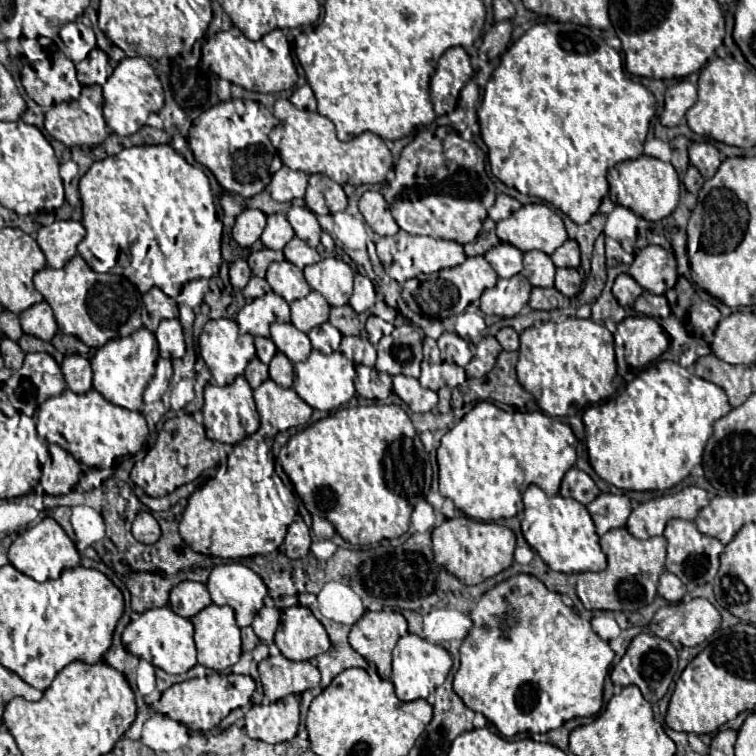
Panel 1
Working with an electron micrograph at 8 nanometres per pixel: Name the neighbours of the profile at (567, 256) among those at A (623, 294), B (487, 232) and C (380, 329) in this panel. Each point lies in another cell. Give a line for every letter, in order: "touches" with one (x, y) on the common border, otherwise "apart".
A: apart
B: apart
C: apart

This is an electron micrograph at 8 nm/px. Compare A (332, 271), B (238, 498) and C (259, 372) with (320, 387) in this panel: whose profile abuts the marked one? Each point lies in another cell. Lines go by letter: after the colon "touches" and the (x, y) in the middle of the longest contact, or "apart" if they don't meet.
A: apart
B: touches (301, 398)
C: apart

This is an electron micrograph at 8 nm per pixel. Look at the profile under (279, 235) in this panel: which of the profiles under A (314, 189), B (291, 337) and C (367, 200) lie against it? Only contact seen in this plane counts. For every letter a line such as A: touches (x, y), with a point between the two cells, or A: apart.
A: apart
B: apart
C: apart

